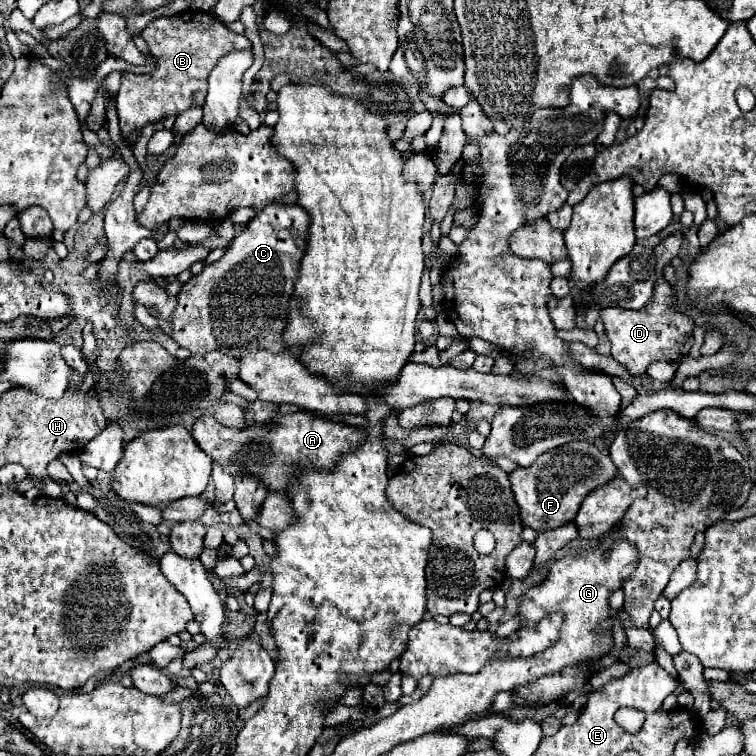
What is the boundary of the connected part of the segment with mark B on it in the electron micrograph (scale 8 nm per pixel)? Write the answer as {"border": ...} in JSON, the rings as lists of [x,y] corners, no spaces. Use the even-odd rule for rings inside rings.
{"border":[[[193,8],[171,18],[155,18],[145,26],[141,38],[149,46],[155,68],[151,74],[123,72],[121,76],[121,88],[117,92],[117,114],[121,132],[125,134],[141,130],[149,122],[177,116],[193,104],[203,104],[207,94],[207,76],[219,58],[231,50],[251,50],[251,42],[243,34],[231,32],[213,14]]]}

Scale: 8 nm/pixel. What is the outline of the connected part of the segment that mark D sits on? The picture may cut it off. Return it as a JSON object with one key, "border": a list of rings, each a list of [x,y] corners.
{"border":[[[675,232],[669,238],[665,238],[659,246],[655,246],[655,260],[657,260],[657,280],[655,280],[655,290],[653,298],[645,308],[641,310],[623,310],[617,306],[609,306],[601,310],[601,320],[605,324],[605,334],[611,342],[611,356],[625,366],[633,376],[643,376],[647,366],[659,360],[665,362],[675,362],[683,356],[681,348],[693,338],[693,320],[687,314],[681,314],[673,304],[675,304],[675,294],[667,280],[663,278],[665,266],[679,254],[683,244],[683,234]]]}

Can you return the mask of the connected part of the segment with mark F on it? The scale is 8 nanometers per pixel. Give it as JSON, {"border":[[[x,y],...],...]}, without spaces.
{"border":[[[571,442],[565,444],[565,448],[543,452],[529,468],[515,468],[509,474],[509,480],[515,500],[521,508],[523,526],[531,526],[533,530],[539,532],[539,530],[559,528],[571,522],[581,506],[581,500],[593,488],[609,482],[615,476],[617,468],[609,456],[601,454],[589,442]]]}

